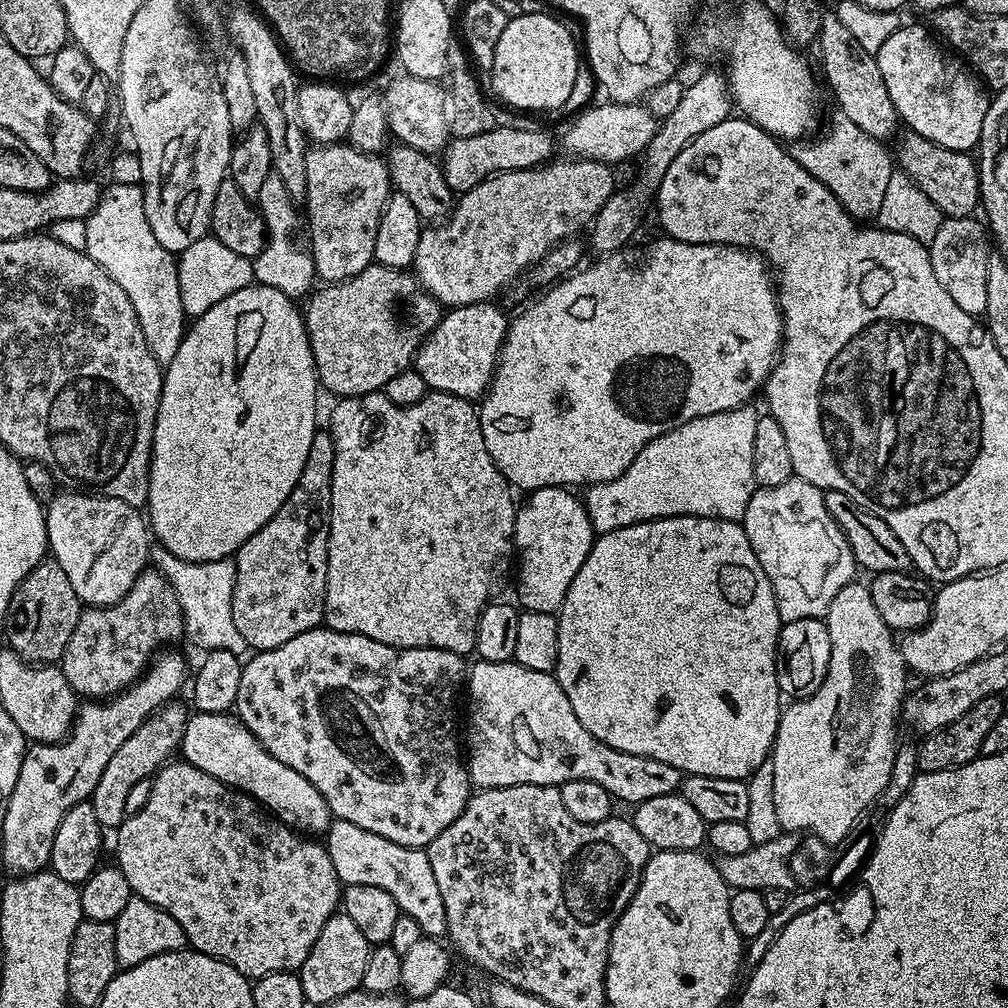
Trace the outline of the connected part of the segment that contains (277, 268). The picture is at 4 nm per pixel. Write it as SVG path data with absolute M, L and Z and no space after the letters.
M274 173L274 180L272 180L272 174L267 176L256 202L268 231L268 240L263 250L253 259L253 279L257 283L281 291L292 299L301 299L311 291L312 280L315 281L316 275L311 253L305 241L303 244L298 230L298 216L292 210L296 202L290 198L282 178L276 173Z

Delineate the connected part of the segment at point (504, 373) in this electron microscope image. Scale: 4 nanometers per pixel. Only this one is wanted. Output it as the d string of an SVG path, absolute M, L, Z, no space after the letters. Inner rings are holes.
M663 238L664 240L656 240L653 244L648 244L645 248L636 248L637 246L629 246L621 248L619 252L609 252L601 255L597 264L592 264L589 268L581 267L571 273L563 282L557 282L543 293L541 300L533 299L527 305L528 309L521 314L517 320L513 319L508 326L508 336L504 340L504 345L500 347L500 359L496 361L496 372L492 376L492 383L488 385L487 392L484 393L478 404L480 420L484 423L484 431L482 438L486 438L486 450L490 450L490 458L494 458L494 462L508 483L513 489L535 490L537 488L566 488L571 489L572 484L584 484L583 486L591 486L601 484L602 482L610 482L614 478L618 478L618 474L622 474L626 470L626 466L630 466L630 462L634 462L634 458L642 449L647 446L654 438L658 438L662 434L666 434L670 430L674 430L678 426L682 426L691 419L696 419L702 415L718 414L719 412L731 412L735 408L747 405L752 399L751 396L761 391L764 381L767 380L772 372L772 367L776 365L780 354L780 346L784 334L784 320L780 317L780 302L774 287L773 277L770 275L770 269L763 259L757 253L747 248L735 248L729 244L691 244L690 242L682 242L671 238Z

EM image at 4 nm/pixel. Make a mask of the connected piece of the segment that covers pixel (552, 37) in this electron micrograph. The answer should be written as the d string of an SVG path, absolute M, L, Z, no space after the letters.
M524 12L521 16L513 15L508 21L506 30L502 30L502 38L498 38L498 50L494 50L494 66L490 69L492 76L492 88L509 104L512 108L525 108L528 112L552 112L560 110L563 103L569 97L570 90L573 89L574 78L577 77L578 70L582 67L582 52L578 47L578 40L572 37L572 32L560 20L555 20L552 16L547 16L544 12Z

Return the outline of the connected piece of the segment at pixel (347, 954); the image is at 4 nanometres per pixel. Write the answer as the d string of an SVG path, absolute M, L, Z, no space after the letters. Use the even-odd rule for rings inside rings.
M337 914L330 917L326 926L322 926L322 934L318 934L318 942L314 942L310 954L306 954L306 962L302 962L298 970L305 1001L309 1005L323 1006L357 991L364 983L369 951L366 938L362 938L358 926L354 926L348 916Z

